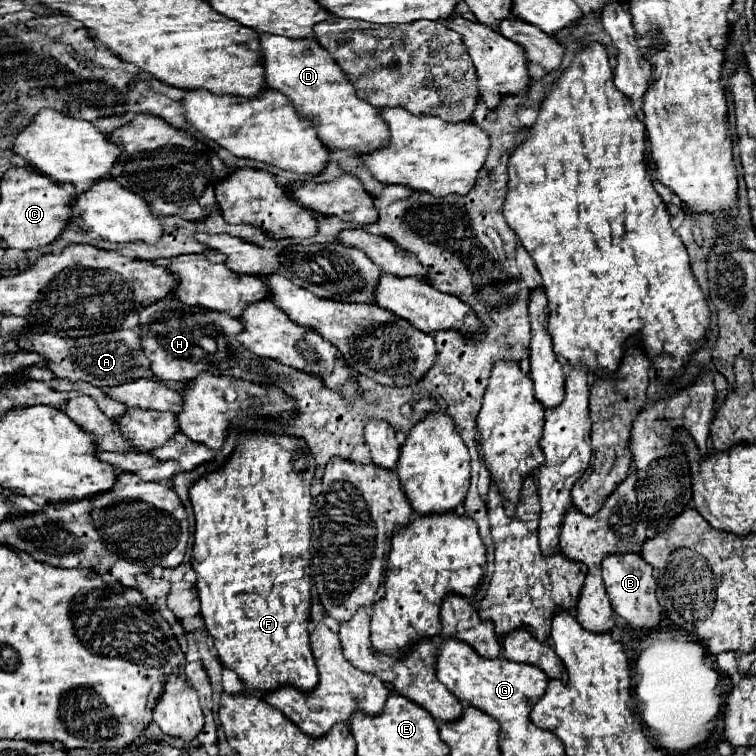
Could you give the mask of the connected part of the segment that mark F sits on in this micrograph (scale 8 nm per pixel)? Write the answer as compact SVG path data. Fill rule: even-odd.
M264 430L256 432L240 432L236 450L226 458L226 462L206 476L200 476L190 486L190 502L194 508L196 518L196 530L194 530L194 546L192 546L192 568L196 572L196 590L200 598L202 618L208 628L208 634L216 638L214 648L218 652L218 658L224 666L232 668L240 680L246 684L248 690L260 690L268 692L278 688L280 684L292 684L298 690L312 690L318 684L318 670L312 658L310 642L308 642L308 620L310 620L310 544L311 544L311 515L312 504L311 484L314 478L314 458L310 456L310 448L306 448L306 442L298 436L286 436L286 434L272 434Z

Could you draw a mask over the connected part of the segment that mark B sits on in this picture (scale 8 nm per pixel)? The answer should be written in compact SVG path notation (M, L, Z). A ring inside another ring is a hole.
M616 554L606 556L602 562L602 578L606 592L612 602L612 610L624 618L632 628L650 630L660 622L660 604L656 598L656 580L652 576L652 566L640 554Z

